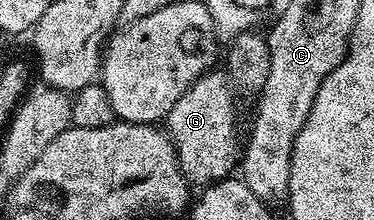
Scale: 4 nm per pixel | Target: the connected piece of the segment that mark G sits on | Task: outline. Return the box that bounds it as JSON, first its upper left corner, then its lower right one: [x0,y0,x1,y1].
[165,72,241,187]

